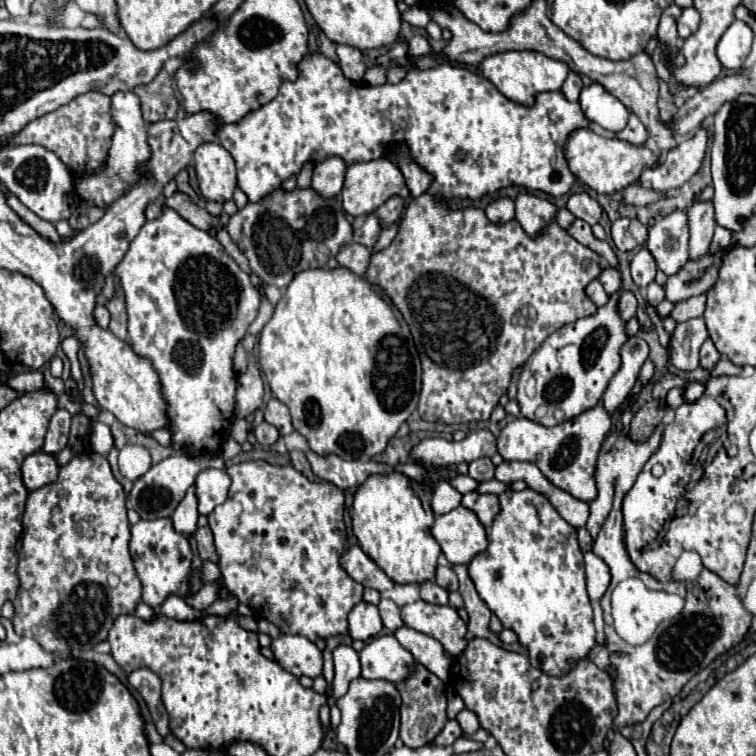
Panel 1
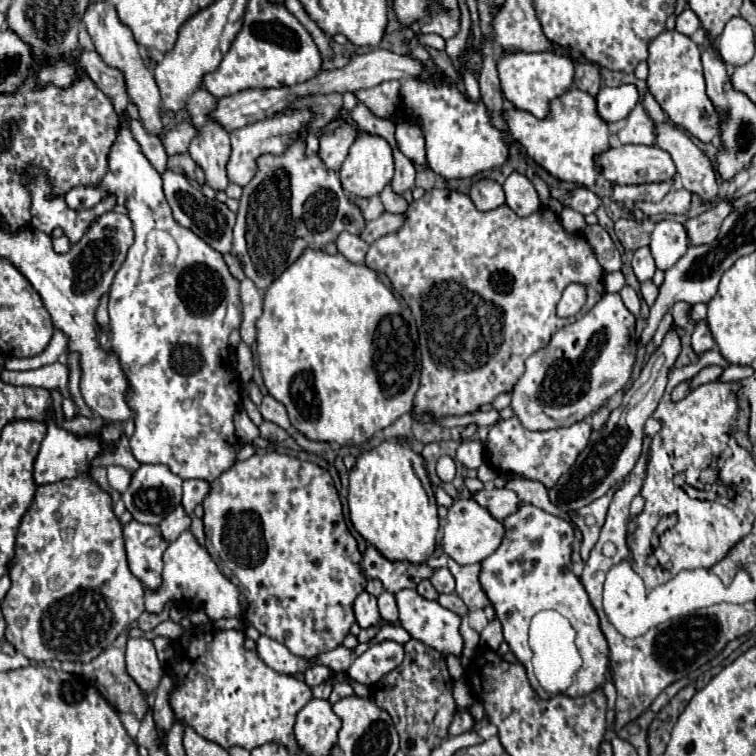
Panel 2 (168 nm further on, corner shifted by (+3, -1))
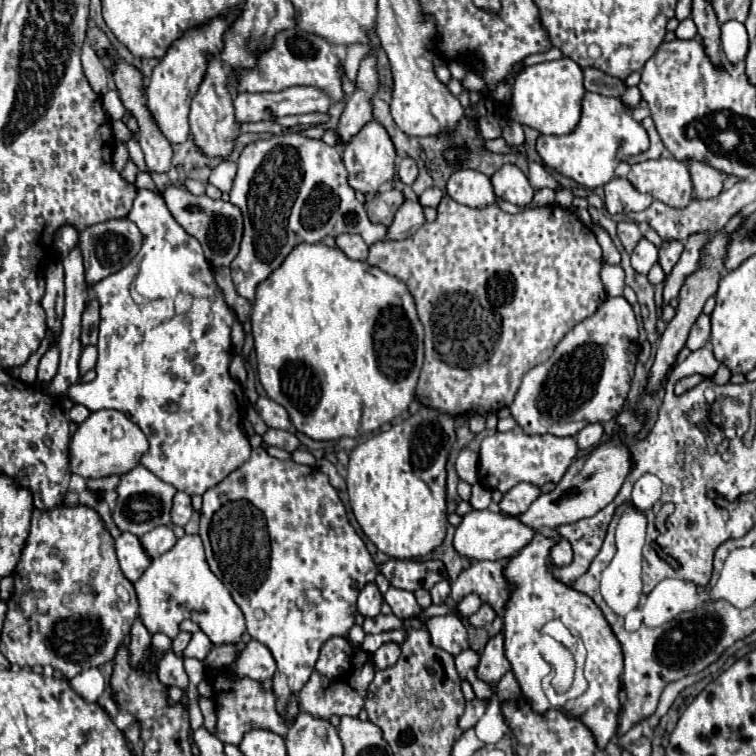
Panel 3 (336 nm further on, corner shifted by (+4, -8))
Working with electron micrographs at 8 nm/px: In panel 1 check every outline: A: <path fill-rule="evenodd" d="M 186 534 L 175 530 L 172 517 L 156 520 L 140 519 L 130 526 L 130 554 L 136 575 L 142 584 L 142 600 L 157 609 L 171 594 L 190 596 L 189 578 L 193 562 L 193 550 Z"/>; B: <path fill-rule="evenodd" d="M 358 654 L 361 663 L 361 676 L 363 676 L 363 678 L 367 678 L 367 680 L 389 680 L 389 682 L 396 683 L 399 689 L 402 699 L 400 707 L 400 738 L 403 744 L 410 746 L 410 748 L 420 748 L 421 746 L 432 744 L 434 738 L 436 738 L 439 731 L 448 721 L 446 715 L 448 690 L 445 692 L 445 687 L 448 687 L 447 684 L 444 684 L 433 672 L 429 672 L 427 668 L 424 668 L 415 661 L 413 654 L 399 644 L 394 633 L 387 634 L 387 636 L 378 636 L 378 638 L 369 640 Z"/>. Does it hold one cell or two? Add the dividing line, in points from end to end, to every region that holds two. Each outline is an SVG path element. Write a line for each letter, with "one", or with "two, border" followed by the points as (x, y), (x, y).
A: one
B: two, border (417, 662), (413, 673), (396, 683)

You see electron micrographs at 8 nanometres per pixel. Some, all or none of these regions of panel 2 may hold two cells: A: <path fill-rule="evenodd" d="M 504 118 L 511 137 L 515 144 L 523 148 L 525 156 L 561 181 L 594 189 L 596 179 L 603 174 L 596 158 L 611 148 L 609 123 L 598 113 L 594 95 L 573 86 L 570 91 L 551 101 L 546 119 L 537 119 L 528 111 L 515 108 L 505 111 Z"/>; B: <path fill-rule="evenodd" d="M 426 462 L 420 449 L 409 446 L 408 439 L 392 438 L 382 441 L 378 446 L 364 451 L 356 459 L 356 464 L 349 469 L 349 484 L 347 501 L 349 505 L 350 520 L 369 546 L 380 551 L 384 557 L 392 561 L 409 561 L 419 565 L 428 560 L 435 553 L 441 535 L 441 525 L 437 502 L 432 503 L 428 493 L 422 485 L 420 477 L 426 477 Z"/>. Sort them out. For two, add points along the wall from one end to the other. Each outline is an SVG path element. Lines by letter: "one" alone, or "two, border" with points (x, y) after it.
A: one
B: one

